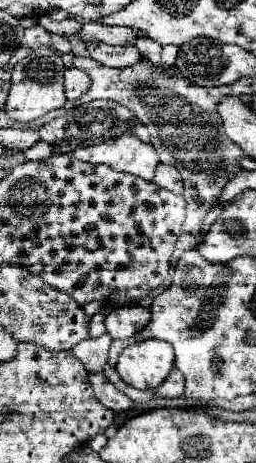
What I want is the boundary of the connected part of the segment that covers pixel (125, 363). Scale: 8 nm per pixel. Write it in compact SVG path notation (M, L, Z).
M142 340L128 346L116 364L120 378L138 388L158 388L174 368L174 350L164 340Z

